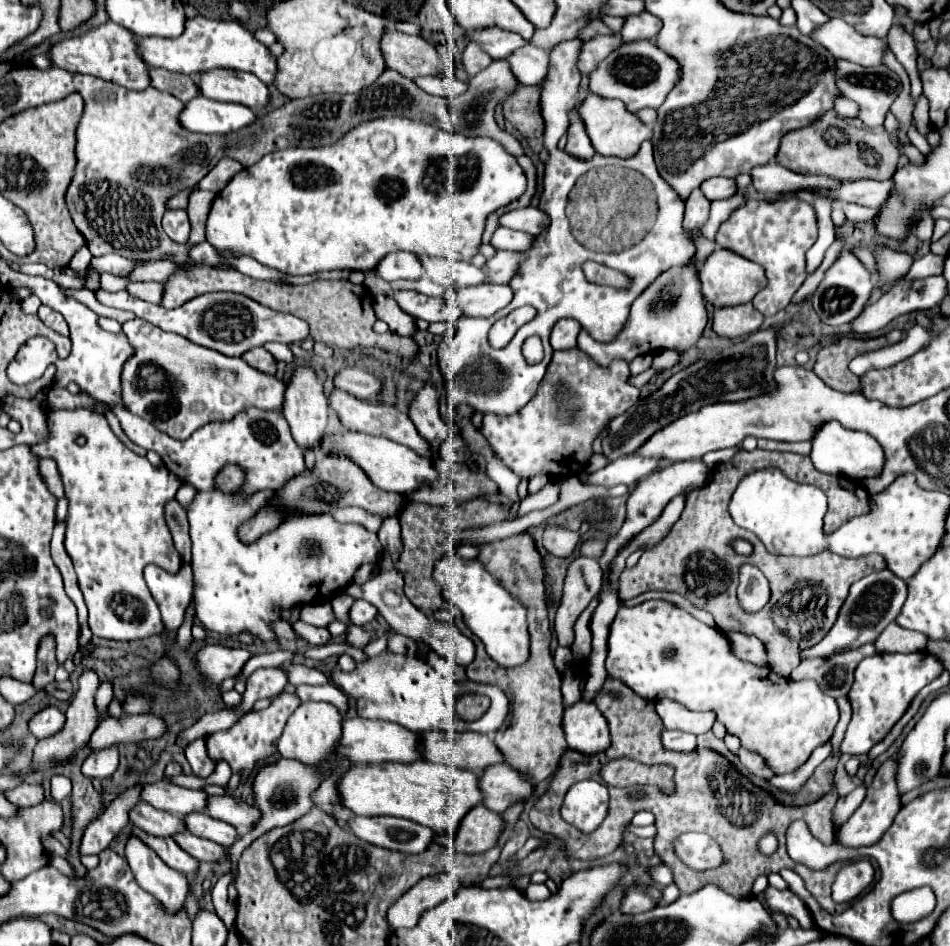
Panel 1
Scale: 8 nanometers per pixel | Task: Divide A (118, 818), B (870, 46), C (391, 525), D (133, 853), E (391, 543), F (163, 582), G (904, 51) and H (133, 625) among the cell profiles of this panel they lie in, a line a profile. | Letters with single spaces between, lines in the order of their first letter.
A
B
C E
D
F
G
H

